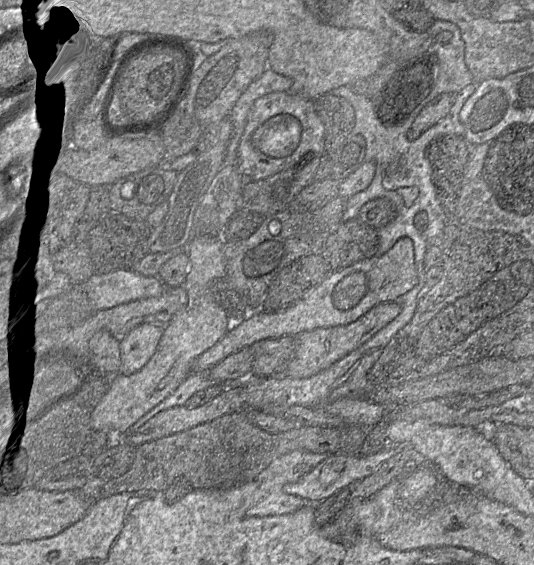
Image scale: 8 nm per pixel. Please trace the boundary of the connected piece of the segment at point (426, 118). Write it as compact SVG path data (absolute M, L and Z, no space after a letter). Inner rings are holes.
M441 93L429 101L414 120L407 131L407 138L415 140L425 131L444 118L450 111L455 100L455 94Z

